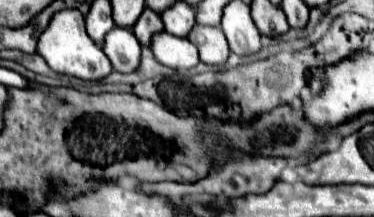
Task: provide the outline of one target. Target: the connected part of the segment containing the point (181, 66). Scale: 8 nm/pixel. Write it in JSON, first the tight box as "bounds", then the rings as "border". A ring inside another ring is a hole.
{"bounds":[150,32,198,70],"border":[[[160,32],[152,38],[150,44],[156,60],[174,70],[188,70],[194,68],[198,60],[198,50],[188,38],[178,38],[168,32]]]}

